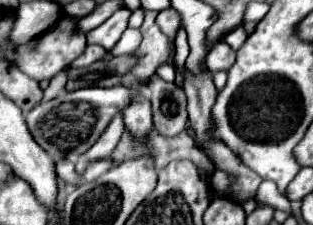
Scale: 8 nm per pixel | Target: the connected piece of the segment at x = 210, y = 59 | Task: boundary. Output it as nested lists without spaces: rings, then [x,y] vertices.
[[[217,41],[209,55],[207,55],[207,67],[211,73],[215,71],[229,71],[235,63],[235,51],[225,43],[225,41]]]

